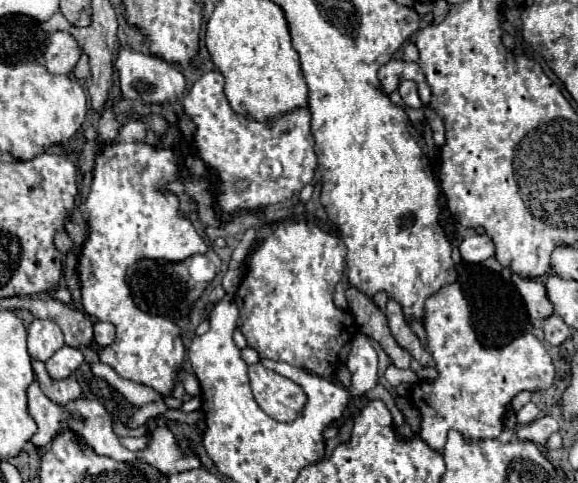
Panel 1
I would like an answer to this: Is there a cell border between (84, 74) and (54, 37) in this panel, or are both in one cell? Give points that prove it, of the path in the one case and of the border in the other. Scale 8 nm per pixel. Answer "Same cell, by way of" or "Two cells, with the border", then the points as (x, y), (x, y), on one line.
Two cells, with the border (72, 76), (73, 70), (75, 69), (77, 62), (79, 62), (79, 58), (81, 57), (82, 53)

